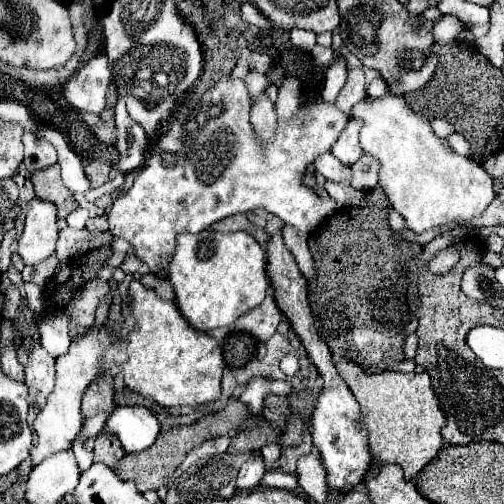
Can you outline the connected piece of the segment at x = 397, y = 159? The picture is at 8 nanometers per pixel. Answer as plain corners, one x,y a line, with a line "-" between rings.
385,94
381,98
365,98
353,106
353,110
349,112
349,118
363,120
363,128
359,134
361,148
367,156
379,162
378,184
383,188
391,208
395,208
403,216
407,230
421,234
431,228
443,226
449,220
475,218
483,214
485,208
495,198
493,182
489,174
483,170
483,166
471,158
455,154
445,140
435,136
435,132
431,130
431,120
423,118
421,114
415,114
401,96

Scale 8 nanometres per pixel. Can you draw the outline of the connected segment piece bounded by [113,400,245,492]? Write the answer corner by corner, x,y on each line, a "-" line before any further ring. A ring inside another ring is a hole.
231,400
219,414
211,414
211,416
205,416
189,426
177,426
177,428
171,428
167,432
161,432
155,440
153,446
149,446
147,450
143,452
135,452
135,454
125,454
115,466
115,474
121,478
121,480
131,480
137,484
137,490
139,492
147,492
147,490
157,490
161,488
163,484
167,484
167,480
171,478
171,474
175,472
175,468
183,462
185,454
197,446
201,446
205,440
211,440
211,438
217,438
217,436
223,436
223,434
229,434
233,428
237,428
241,424
241,418
245,418
245,408
237,402
237,400

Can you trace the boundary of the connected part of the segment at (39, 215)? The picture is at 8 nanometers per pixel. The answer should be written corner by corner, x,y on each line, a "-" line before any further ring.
31,200
25,230
17,242
17,254
25,264
39,264
55,252
57,208
51,202

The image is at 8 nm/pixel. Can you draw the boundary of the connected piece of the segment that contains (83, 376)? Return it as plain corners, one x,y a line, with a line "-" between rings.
133,280
129,290
131,308
123,314
123,328
117,342
113,342
107,326
99,330
89,328
85,336
79,336
71,344
67,354
57,358
55,388
33,422
39,442
29,452
31,466
71,448
83,422
79,408
81,396
101,372
115,376
121,370
127,388
155,400
159,406
201,406
221,396
221,372
226,367
221,346
209,334
193,330
175,302
161,300
139,280

